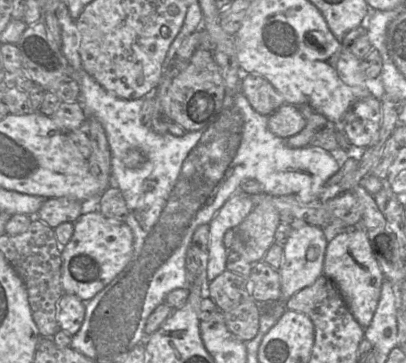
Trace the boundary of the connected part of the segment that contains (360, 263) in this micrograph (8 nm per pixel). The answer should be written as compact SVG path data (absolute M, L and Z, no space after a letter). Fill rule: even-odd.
M362 227L346 229L328 242L323 274L336 285L355 320L362 328L367 328L377 308L385 278L371 252L367 234Z

